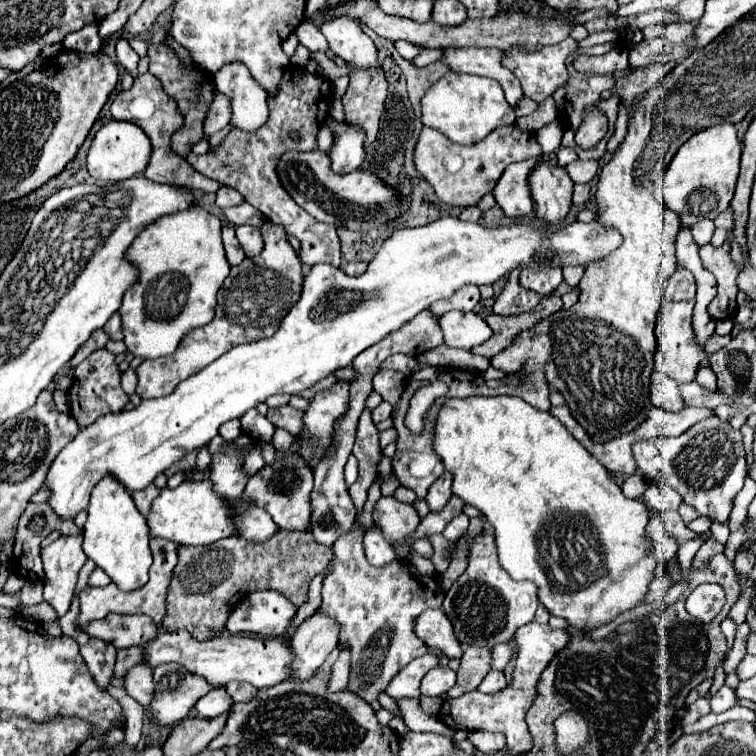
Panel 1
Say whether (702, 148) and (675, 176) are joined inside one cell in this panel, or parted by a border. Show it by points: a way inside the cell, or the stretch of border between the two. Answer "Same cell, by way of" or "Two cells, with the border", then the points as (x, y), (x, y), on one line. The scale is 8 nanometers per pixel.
Same cell, by way of (687, 162)

